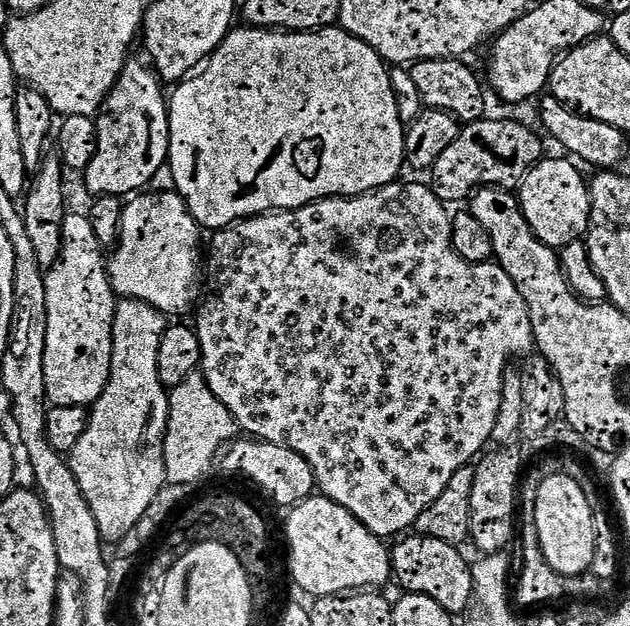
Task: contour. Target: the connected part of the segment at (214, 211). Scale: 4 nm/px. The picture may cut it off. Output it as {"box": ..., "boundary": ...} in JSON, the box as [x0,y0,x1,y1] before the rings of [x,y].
{"box":[167,24,407,232],"boundary":[[[241,24],[230,30],[229,35],[219,44],[216,52],[204,63],[200,73],[184,79],[174,89],[178,90],[174,94],[171,94],[167,102],[169,107],[169,161],[167,163],[167,169],[173,173],[173,182],[177,185],[174,186],[176,193],[180,194],[181,199],[187,204],[187,208],[193,214],[193,219],[197,221],[197,225],[206,231],[216,232],[225,226],[233,225],[234,222],[241,221],[243,218],[256,218],[258,214],[272,214],[283,210],[297,210],[300,206],[306,206],[324,198],[356,198],[358,194],[370,194],[372,190],[382,190],[383,187],[398,181],[402,177],[401,166],[404,167],[406,165],[405,131],[407,126],[404,121],[401,123],[401,110],[397,107],[397,94],[393,91],[393,82],[389,79],[388,69],[390,70],[390,67],[387,65],[385,59],[379,57],[367,43],[355,36],[351,36],[348,32],[340,28],[322,28],[312,32],[282,32],[280,30],[262,30],[255,26]]]}

